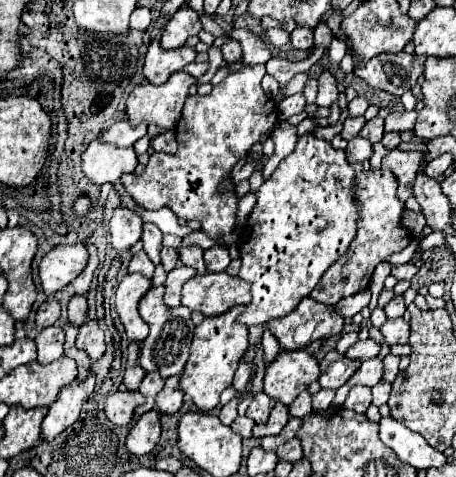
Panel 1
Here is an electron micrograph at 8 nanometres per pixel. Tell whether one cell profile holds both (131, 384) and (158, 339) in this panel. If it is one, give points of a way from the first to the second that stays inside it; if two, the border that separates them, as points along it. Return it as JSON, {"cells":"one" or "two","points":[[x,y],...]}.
{"cells":"two","points":[[140,343],[140,365],[144,368],[144,371],[147,372]]}

